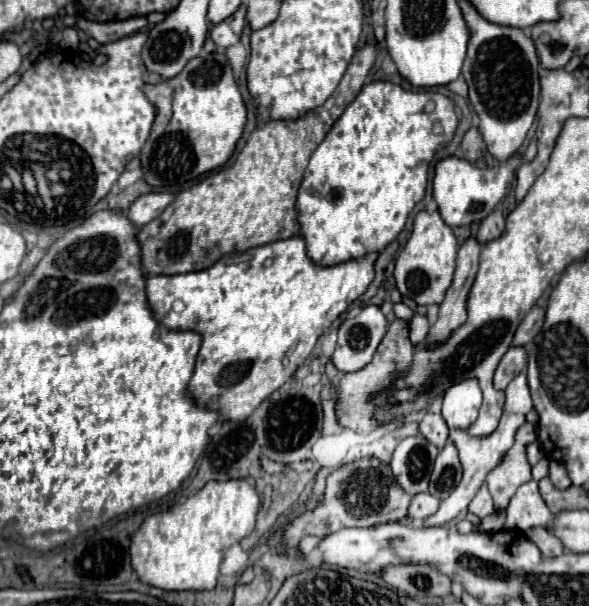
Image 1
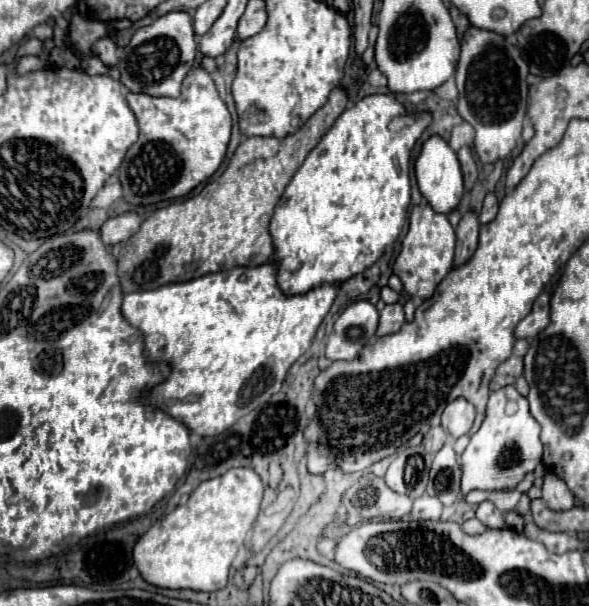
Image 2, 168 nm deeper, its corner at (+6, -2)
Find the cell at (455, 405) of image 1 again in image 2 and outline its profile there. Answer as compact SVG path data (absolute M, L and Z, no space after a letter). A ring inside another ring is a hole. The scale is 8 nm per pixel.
M454 400L446 406L446 410L442 412L442 426L454 436L460 438L462 434L468 434L468 430L472 428L476 410L468 400Z

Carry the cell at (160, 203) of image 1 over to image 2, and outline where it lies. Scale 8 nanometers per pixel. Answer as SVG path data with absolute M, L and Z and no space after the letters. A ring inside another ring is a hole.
M124 212L124 214L114 216L108 222L104 222L104 226L100 228L100 236L106 246L118 244L122 240L128 240L134 232L138 232L142 220L144 218L138 212Z

